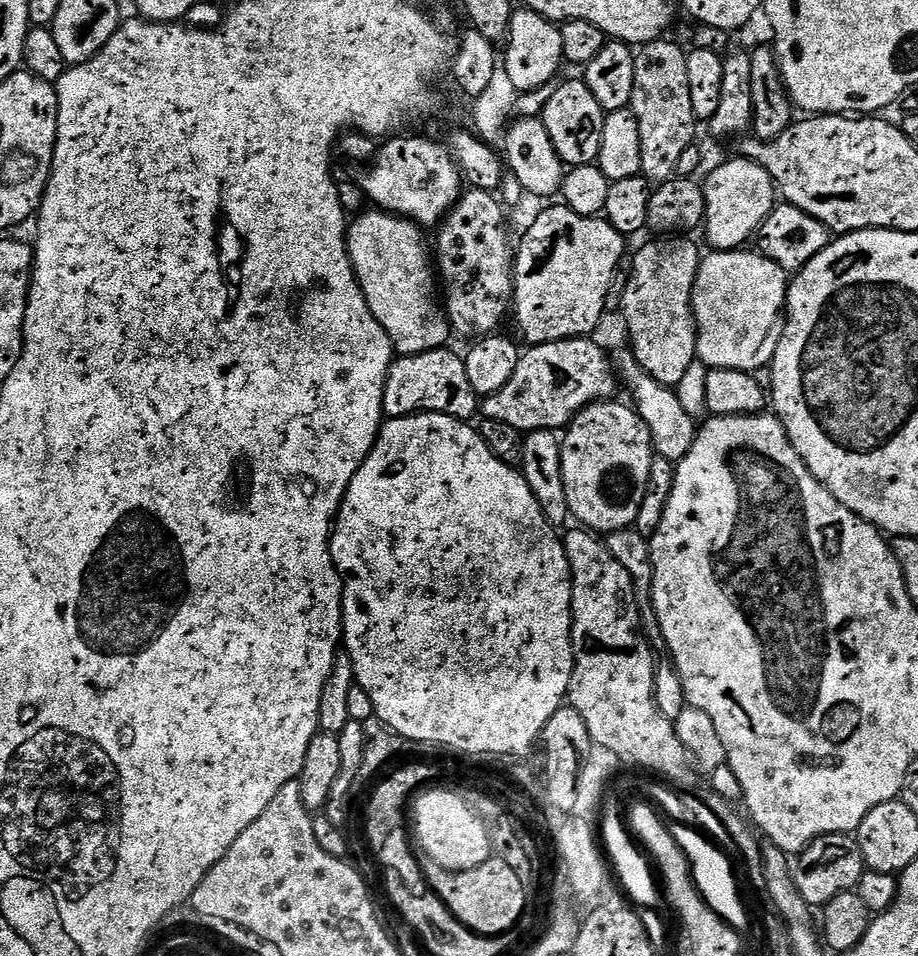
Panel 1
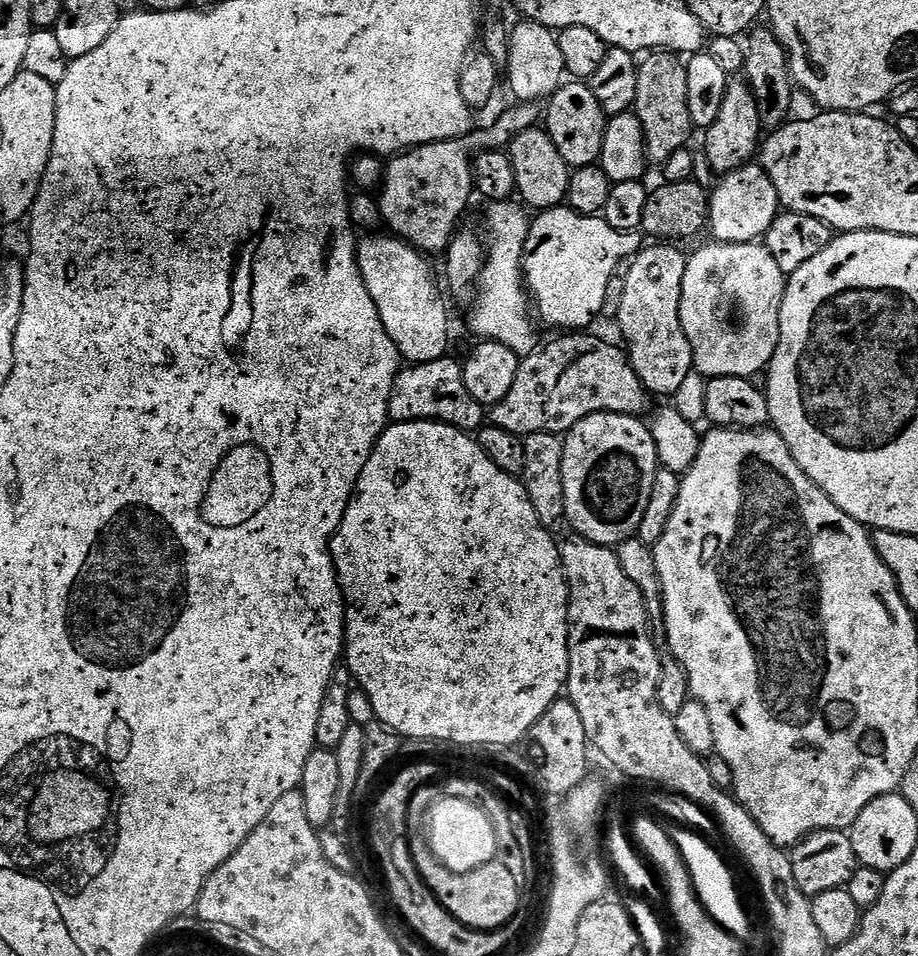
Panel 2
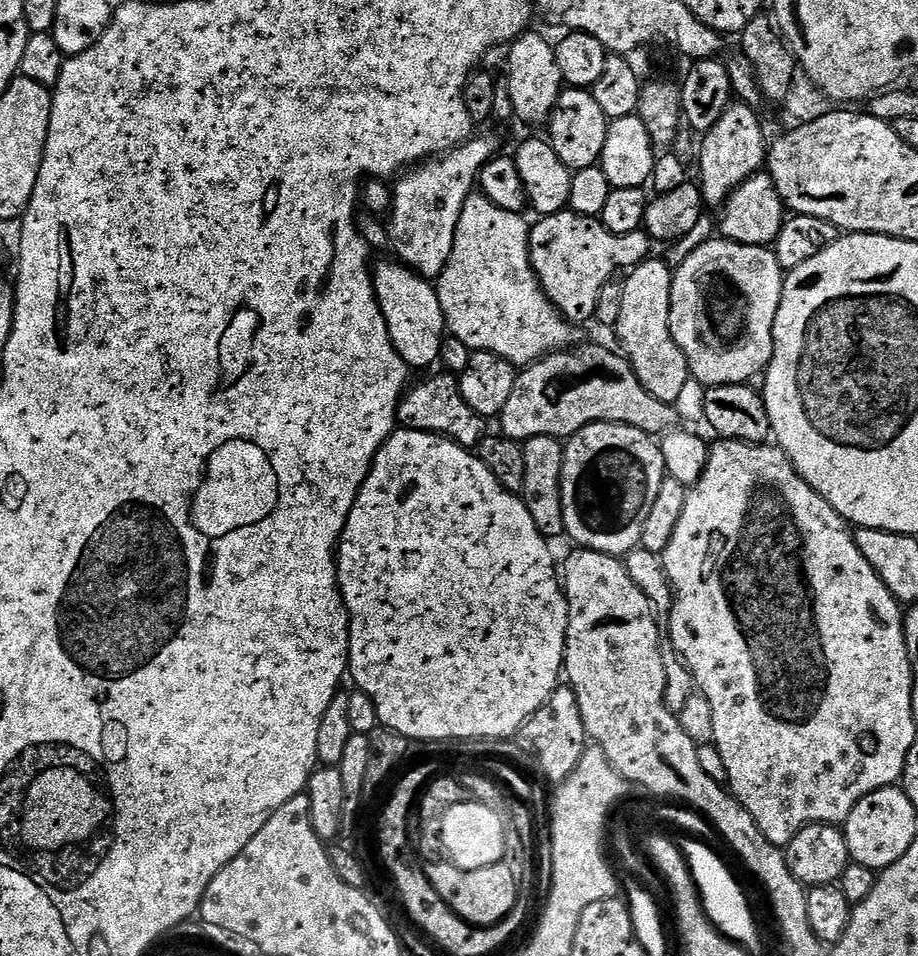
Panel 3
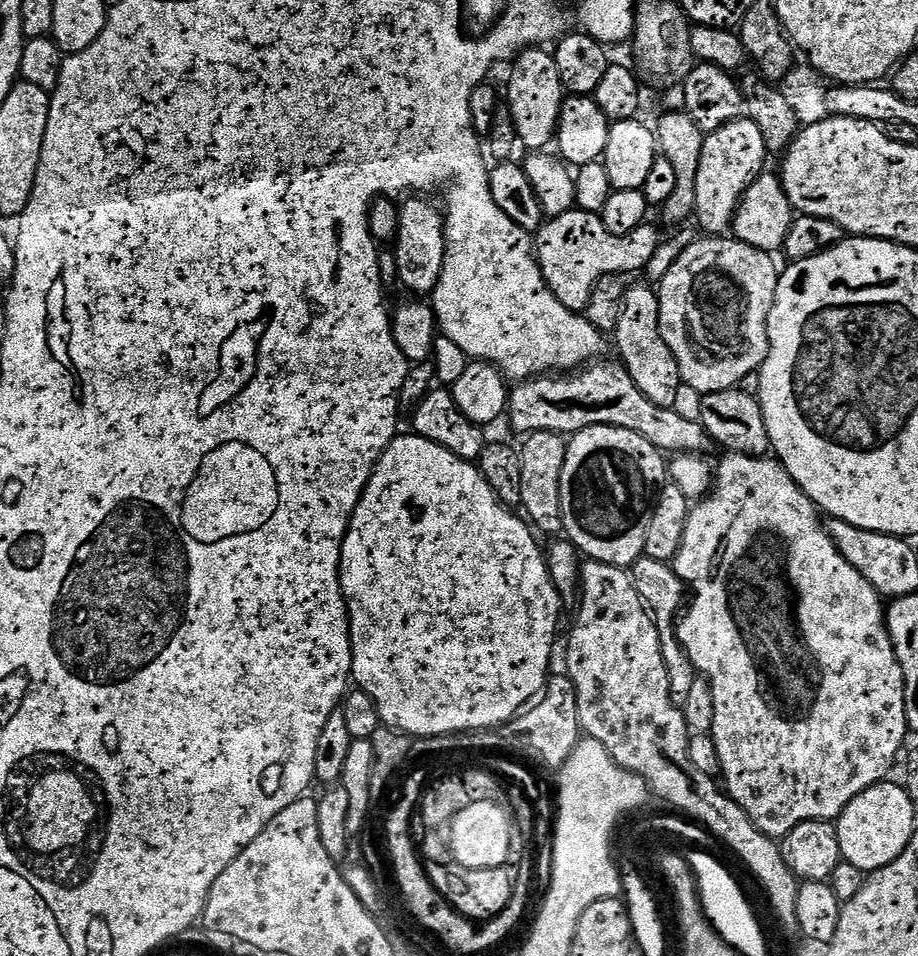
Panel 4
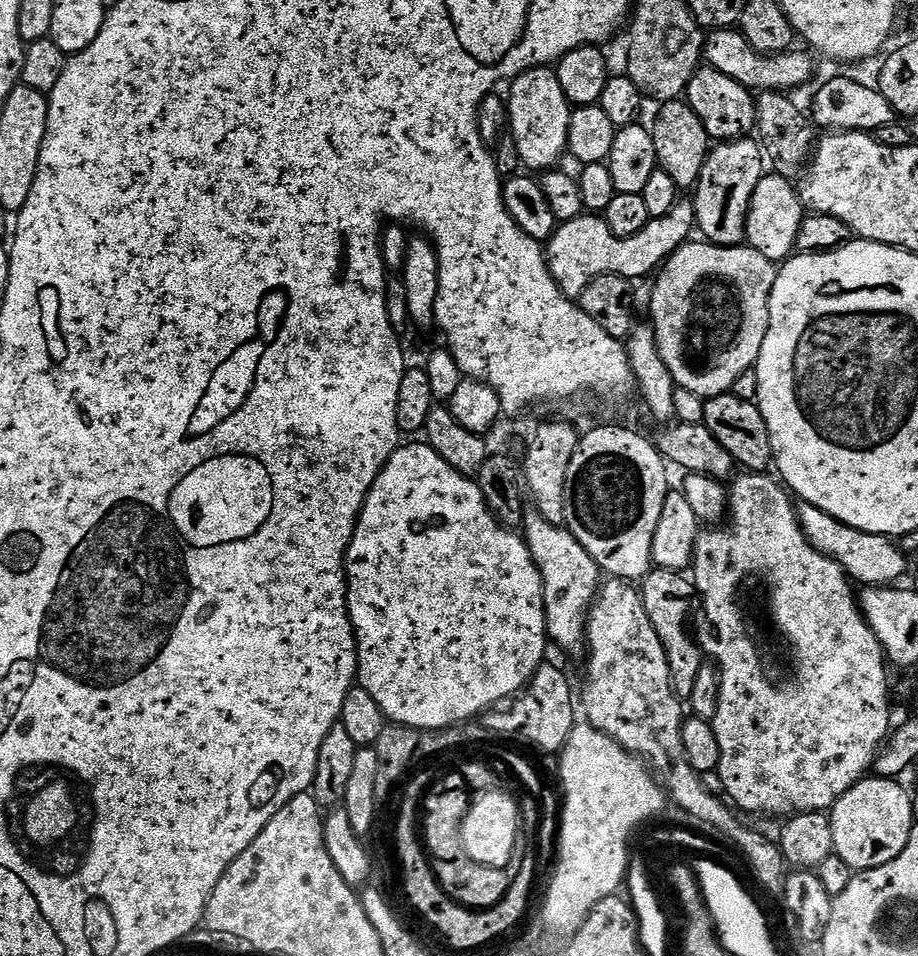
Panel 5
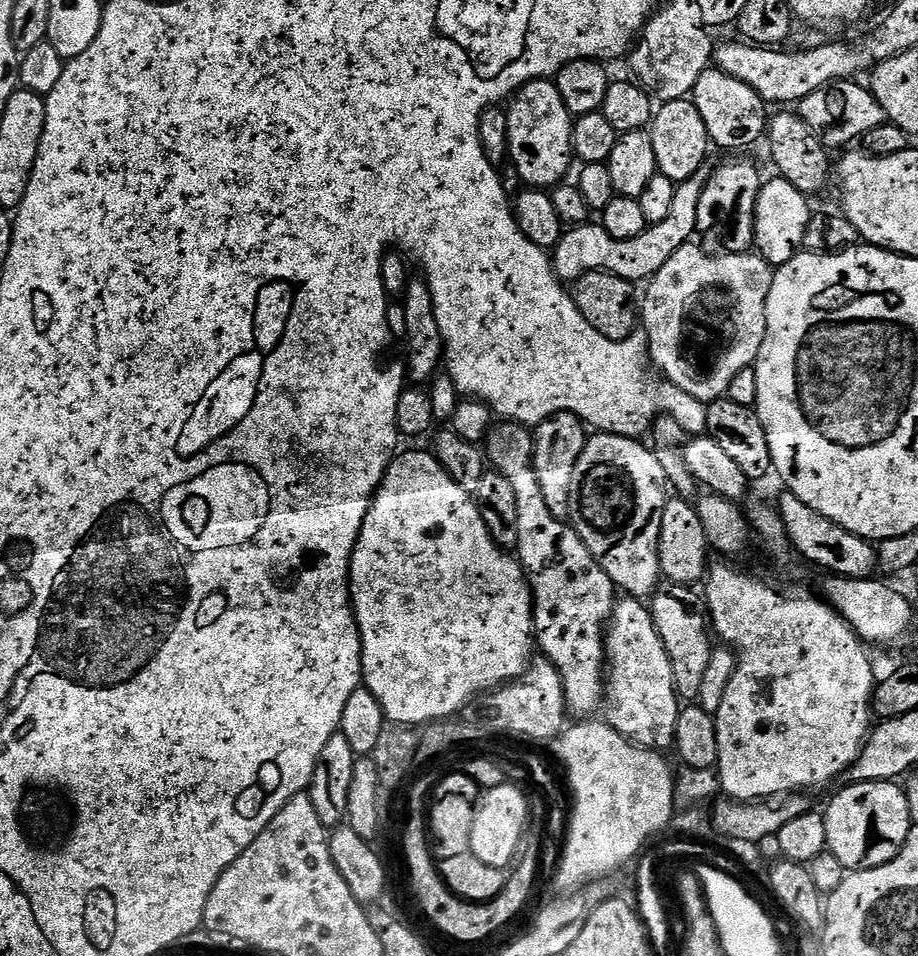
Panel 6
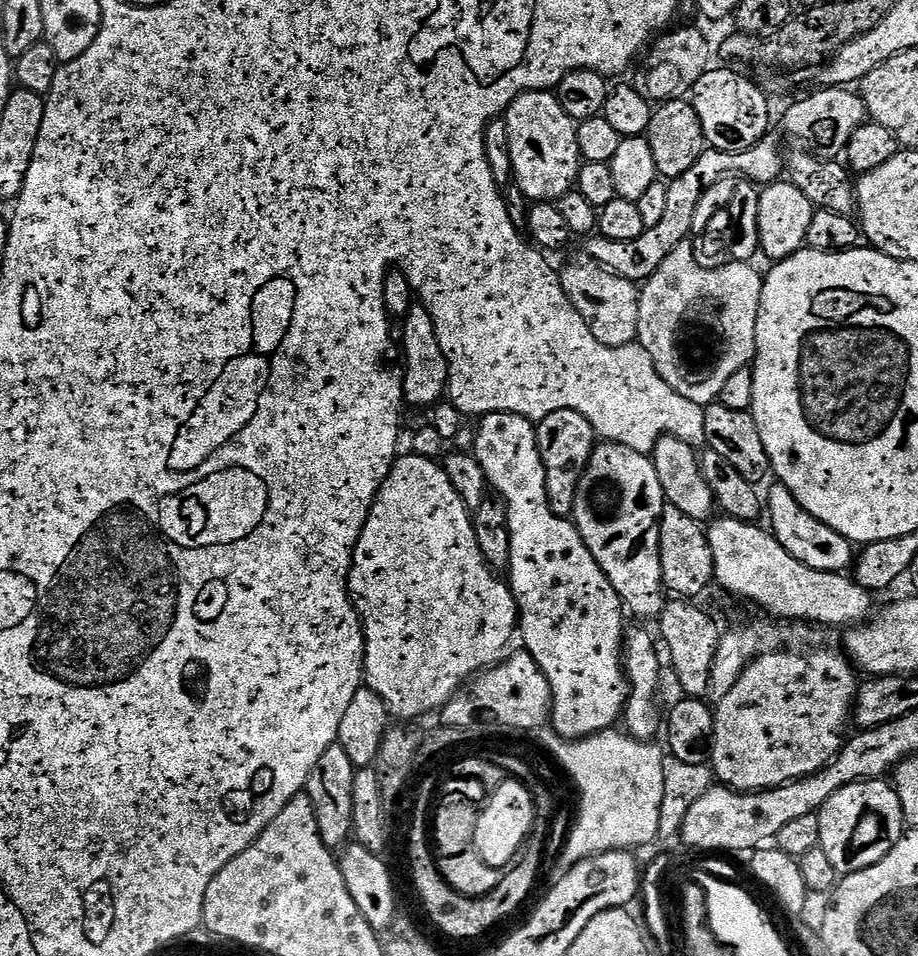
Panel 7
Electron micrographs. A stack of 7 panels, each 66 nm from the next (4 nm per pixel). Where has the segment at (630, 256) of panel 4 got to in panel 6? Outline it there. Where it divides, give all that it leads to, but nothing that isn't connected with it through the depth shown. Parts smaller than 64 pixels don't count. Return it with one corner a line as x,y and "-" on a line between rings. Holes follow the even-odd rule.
705,164
690,179
681,181
675,190
670,214
666,214
662,222
649,224
647,230
638,234
638,238
615,240
610,238
610,234
606,234
604,227
595,222
569,227
554,249
554,267
557,276
561,281
575,282
585,272
613,272
623,280
633,282
651,280
658,274
658,270
662,270
662,266
666,266
666,262
670,262
676,251
689,243
695,235
698,202
711,173
711,167

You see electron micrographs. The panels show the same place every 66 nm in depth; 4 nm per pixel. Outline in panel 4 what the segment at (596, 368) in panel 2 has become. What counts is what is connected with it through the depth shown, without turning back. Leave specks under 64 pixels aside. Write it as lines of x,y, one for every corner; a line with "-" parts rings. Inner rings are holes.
608,358
571,374
545,374
517,383
508,398
506,420
512,423
514,431
521,434
571,434
595,424
618,426
642,434
646,442
664,454
704,454
710,447
708,432
700,425
699,419
682,418
675,407
663,408
650,402
650,398
634,386
634,378
630,378
624,365
619,362
611,364

